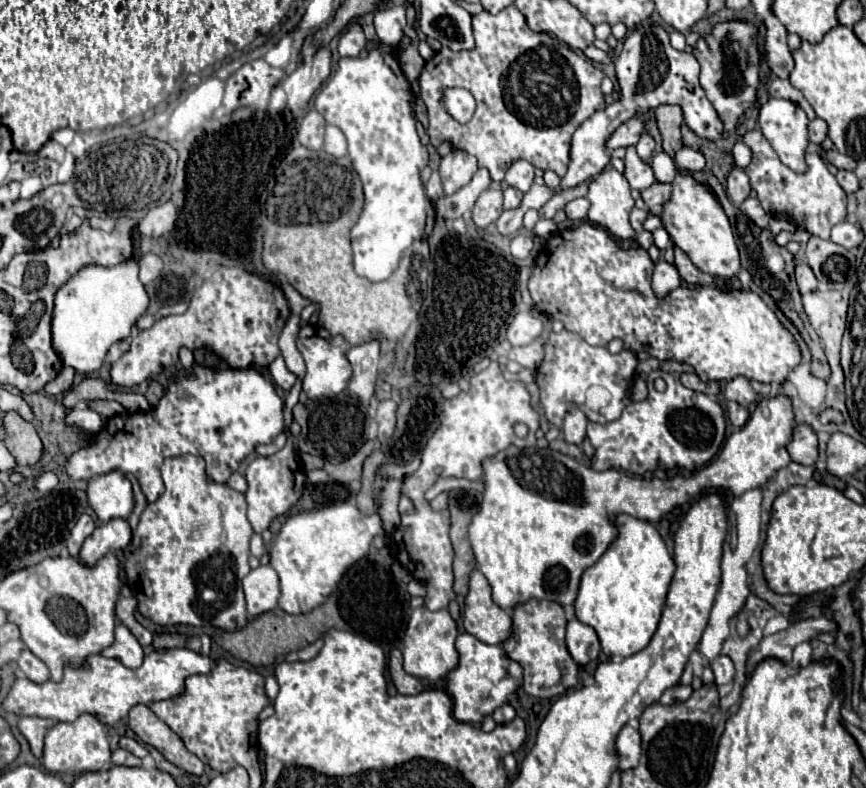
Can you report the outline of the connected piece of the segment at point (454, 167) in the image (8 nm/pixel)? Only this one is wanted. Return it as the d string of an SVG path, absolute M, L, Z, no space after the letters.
M453 150L441 160L439 172L441 172L445 194L455 194L477 172L477 158L463 150Z

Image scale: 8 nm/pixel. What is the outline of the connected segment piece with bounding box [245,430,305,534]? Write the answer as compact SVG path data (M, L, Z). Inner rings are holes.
M287 430L287 444L283 450L279 450L277 454L273 456L257 456L249 466L247 466L247 482L249 482L249 490L245 492L245 498L247 498L247 518L253 526L255 532L263 532L265 528L269 528L271 520L275 516L281 516L285 514L299 498L301 498L301 492L303 492L303 484L305 484L305 474L301 468L291 468L287 464L287 460L283 456L295 456L295 446L293 446L293 438L291 438L291 432Z

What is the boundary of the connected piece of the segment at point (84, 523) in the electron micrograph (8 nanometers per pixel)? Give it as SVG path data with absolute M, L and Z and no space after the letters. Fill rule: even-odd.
M83 514L83 516L77 520L77 524L73 526L73 530L71 530L71 534L69 534L69 540L67 540L67 548L69 548L69 554L71 554L73 558L79 554L83 540L85 540L93 530L95 530L93 518L91 518L89 514Z

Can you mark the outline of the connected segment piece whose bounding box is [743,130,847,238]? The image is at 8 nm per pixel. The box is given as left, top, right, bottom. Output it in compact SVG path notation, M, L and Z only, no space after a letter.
M751 130L743 136L743 142L753 150L753 160L745 168L745 174L751 180L751 188L757 192L757 198L769 216L787 216L795 222L797 228L807 230L809 234L829 238L829 232L835 224L845 220L847 194L839 186L837 178L829 172L827 164L817 154L807 154L809 170L805 174L797 174L787 168L775 150L769 146L765 136L759 130Z

